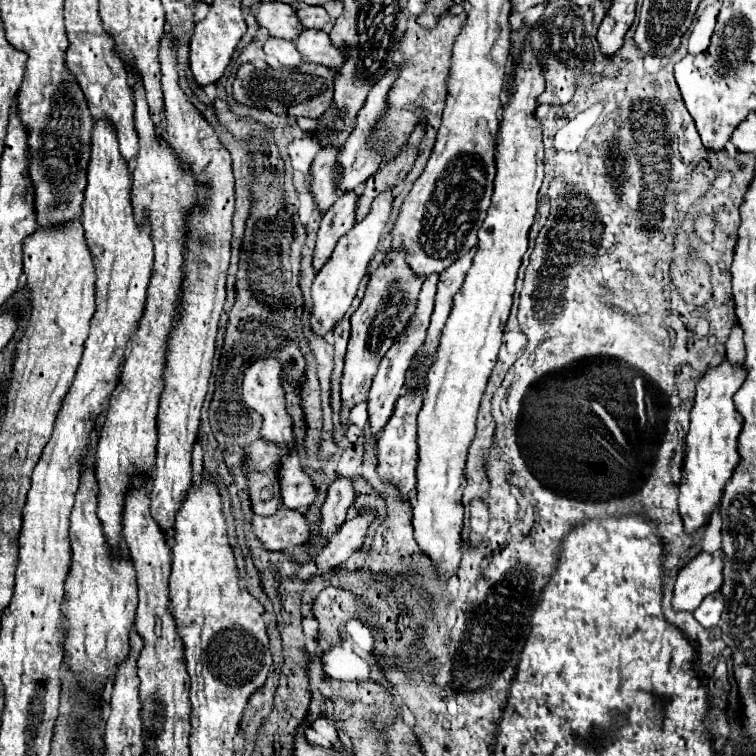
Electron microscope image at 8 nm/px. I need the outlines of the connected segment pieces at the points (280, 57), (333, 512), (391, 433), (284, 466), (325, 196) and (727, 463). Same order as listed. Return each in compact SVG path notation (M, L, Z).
M272 36L266 38L264 52L266 52L266 56L276 58L282 66L288 66L288 68L296 68L298 64L304 62L304 60L300 60L300 52L296 52L296 46L282 38L272 38Z
M336 480L328 488L328 496L322 504L322 518L320 518L320 538L328 538L334 534L346 520L346 512L354 502L354 490L350 480Z
M424 382L416 388L416 392L406 392L402 398L398 398L396 402L396 410L392 414L392 420L388 420L376 450L378 450L378 476L382 482L396 486L396 490L400 492L400 498L406 500L410 496L410 492L416 486L416 416L420 412L420 404L422 404L422 392L424 392Z
M298 456L294 460L282 458L278 464L278 482L280 482L280 498L282 504L290 510L304 512L312 500L316 498L316 488L310 478L302 472L298 464Z
M324 148L320 154L312 160L310 166L310 192L314 196L314 202L318 206L320 214L326 214L326 210L336 202L336 188L332 188L332 174L336 174L336 156L340 150L336 148Z
M724 358L718 368L710 368L696 386L696 404L690 412L690 432L686 436L686 458L684 458L684 480L680 484L678 512L684 522L684 532L692 534L704 526L710 514L718 508L722 490L732 478L738 454L738 436L742 432L742 416L734 408L732 396L738 392L746 378L742 366L732 368Z

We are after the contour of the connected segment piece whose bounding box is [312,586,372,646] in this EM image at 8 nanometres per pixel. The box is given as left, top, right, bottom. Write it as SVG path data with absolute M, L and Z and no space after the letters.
M328 586L324 588L312 602L312 614L318 622L318 634L326 642L326 646L336 644L340 640L340 626L344 626L350 618L370 618L372 614L362 606L362 602L340 588Z

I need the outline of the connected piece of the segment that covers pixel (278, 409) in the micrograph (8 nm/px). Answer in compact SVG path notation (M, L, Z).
M262 358L246 370L242 388L244 388L244 402L250 408L254 408L258 414L262 414L262 418L264 418L264 424L260 428L260 438L286 448L294 436L292 436L292 420L286 414L286 406L284 406L284 392L282 392L282 384L280 384L282 375L280 364L274 358Z

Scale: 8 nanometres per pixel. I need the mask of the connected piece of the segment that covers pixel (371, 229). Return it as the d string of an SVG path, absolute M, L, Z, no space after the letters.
M392 190L388 192L382 192L374 204L372 204L372 210L370 214L358 222L346 236L342 236L332 252L332 256L328 258L328 262L324 264L324 268L316 274L314 282L312 282L312 310L310 310L310 330L316 334L316 336L326 336L330 330L334 330L334 326L344 318L344 314L348 312L354 296L356 296L356 290L358 290L358 284L360 280L364 278L366 270L368 270L368 264L376 252L376 246L378 246L378 240L380 240L380 234L390 218L390 206L392 202Z

